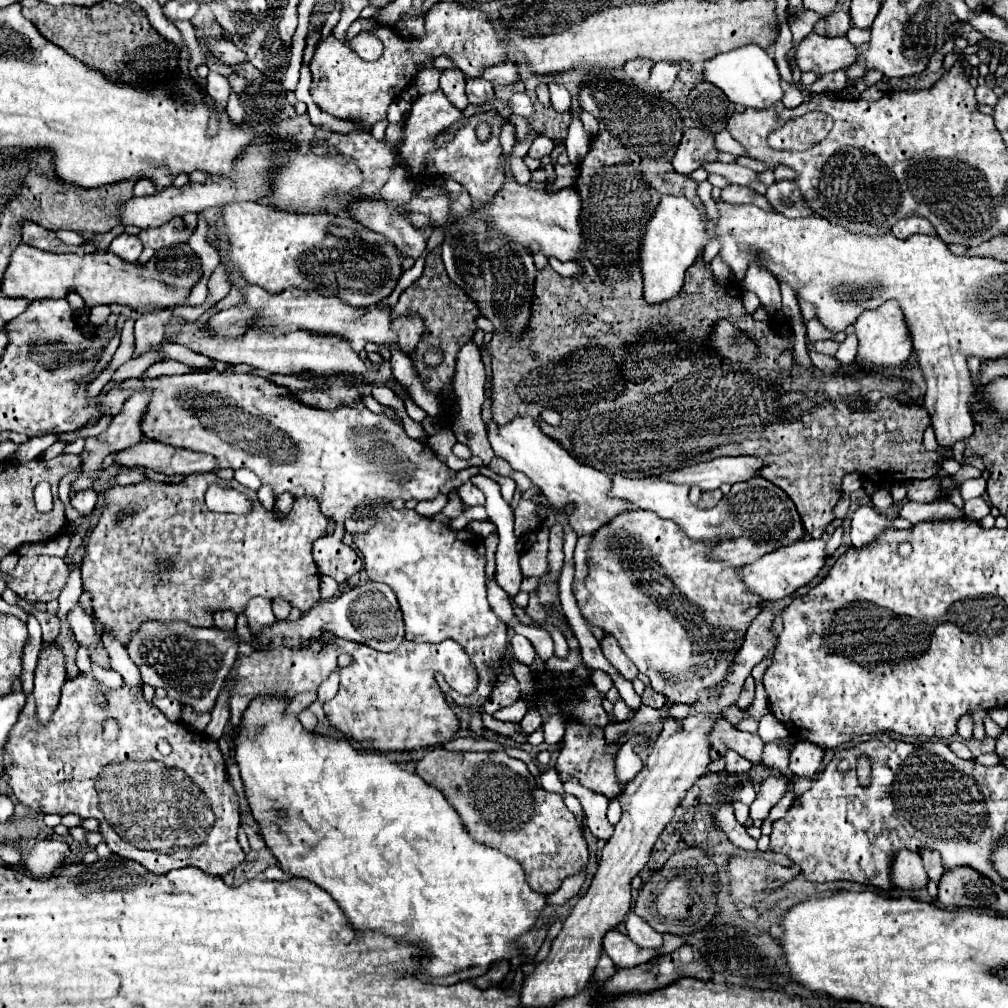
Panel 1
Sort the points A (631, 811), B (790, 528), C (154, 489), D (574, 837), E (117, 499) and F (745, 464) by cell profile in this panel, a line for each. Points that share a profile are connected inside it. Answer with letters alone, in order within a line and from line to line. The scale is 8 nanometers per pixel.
A
B
C E
D
F

